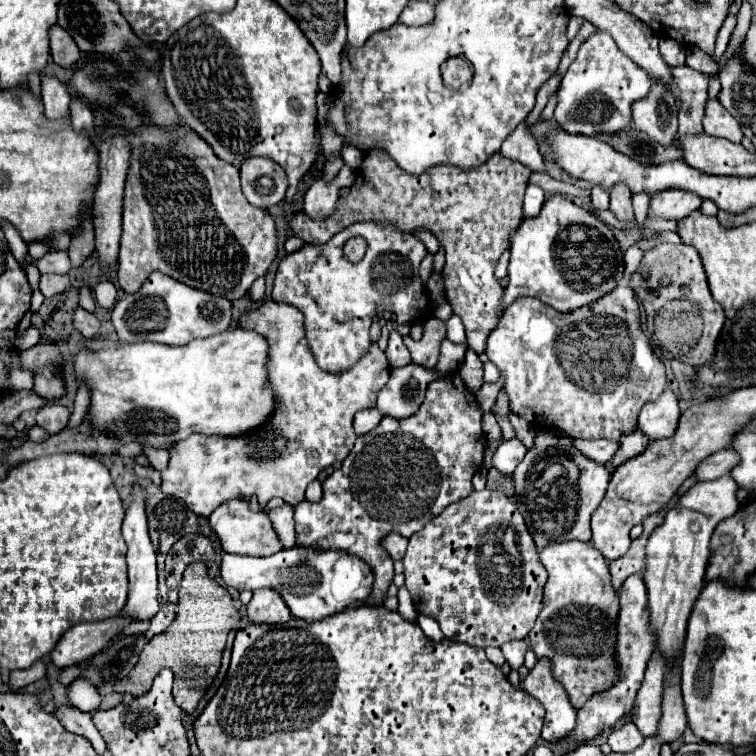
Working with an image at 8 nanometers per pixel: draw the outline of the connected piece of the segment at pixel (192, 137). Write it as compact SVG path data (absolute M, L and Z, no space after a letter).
M142 124L126 130L124 140L130 144L130 168L124 192L124 228L118 260L118 282L126 294L134 294L146 278L160 270L190 288L214 296L240 300L258 276L264 276L278 254L276 220L262 208L252 206L240 190L238 168L216 158L212 146L184 124L160 128Z

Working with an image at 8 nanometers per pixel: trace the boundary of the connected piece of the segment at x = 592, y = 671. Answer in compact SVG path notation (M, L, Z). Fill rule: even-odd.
M554 542L540 550L540 562L548 572L544 586L544 608L532 628L530 646L538 658L550 658L554 678L558 678L574 708L614 684L618 666L614 658L618 596L610 584L608 562L590 542Z

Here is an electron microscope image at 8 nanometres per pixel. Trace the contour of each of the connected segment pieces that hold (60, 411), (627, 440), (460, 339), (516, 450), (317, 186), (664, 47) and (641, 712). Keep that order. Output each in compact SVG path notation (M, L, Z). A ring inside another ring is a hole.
M46 404L36 414L36 426L40 426L48 434L58 434L70 418L70 410L62 404Z
M638 430L632 432L632 434L628 434L628 436L622 436L622 438L620 438L620 448L618 448L618 452L614 454L614 458L612 458L612 466L620 466L620 464L626 462L628 458L638 456L638 454L648 446L648 442L650 442L650 440L648 440L644 434L640 434Z
M452 314L450 320L446 322L446 338L448 338L450 342L454 342L454 344L464 344L464 346L466 346L464 324L462 324L462 320L460 320L456 314Z
M518 438L504 440L492 456L492 468L502 472L504 476L508 476L514 472L514 468L524 458L524 454L526 454L526 446Z
M342 166L338 176L332 182L322 182L316 180L306 196L304 196L304 212L312 220L324 220L334 214L336 202L338 202L338 192L344 186L354 184L354 172L348 166Z
M662 37L662 40L660 40L660 54L674 68L685 65L686 51L684 48L685 46L683 44L674 42L672 38Z
M652 654L644 682L638 690L636 704L632 708L632 722L644 736L652 736L660 724L660 704L662 704L662 686L664 686L664 660L658 654Z

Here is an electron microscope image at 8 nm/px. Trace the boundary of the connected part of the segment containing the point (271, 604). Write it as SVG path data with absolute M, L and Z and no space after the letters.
M272 588L254 590L254 596L246 608L248 618L254 624L284 624L292 618L292 612L280 598L280 592Z

